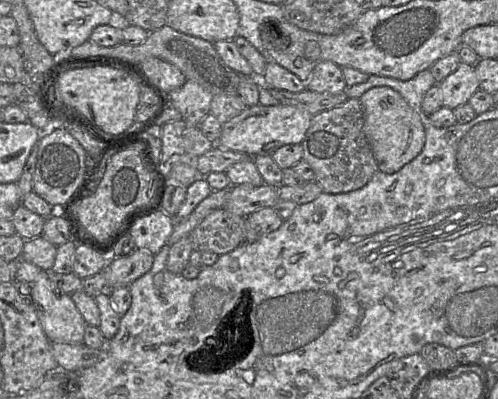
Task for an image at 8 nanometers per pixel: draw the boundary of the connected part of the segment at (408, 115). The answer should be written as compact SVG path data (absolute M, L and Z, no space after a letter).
M388 86L373 87L359 98L359 102L364 114L364 133L378 170L386 174L395 173L422 151L425 143L424 126L419 115L397 91Z

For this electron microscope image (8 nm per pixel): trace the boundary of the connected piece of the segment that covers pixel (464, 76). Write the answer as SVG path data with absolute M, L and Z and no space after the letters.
M460 63L453 73L439 83L443 106L454 110L468 103L479 89L479 80L474 66Z

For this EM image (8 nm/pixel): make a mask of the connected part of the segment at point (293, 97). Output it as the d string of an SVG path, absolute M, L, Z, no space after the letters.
M269 88L269 92L280 104L295 106L312 116L336 107L348 99L345 90L339 93L319 93L308 89L301 92L290 92Z

